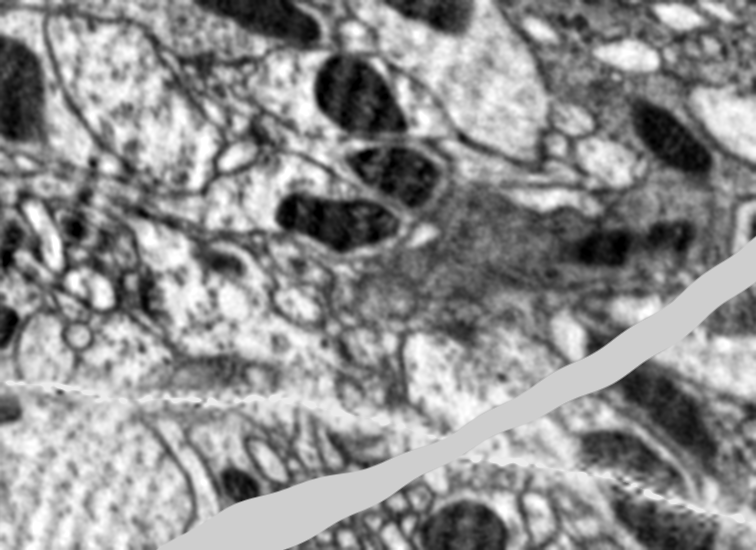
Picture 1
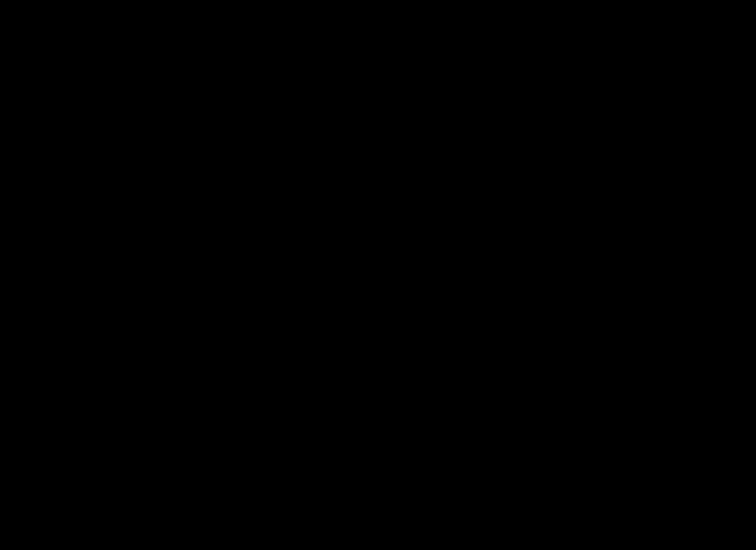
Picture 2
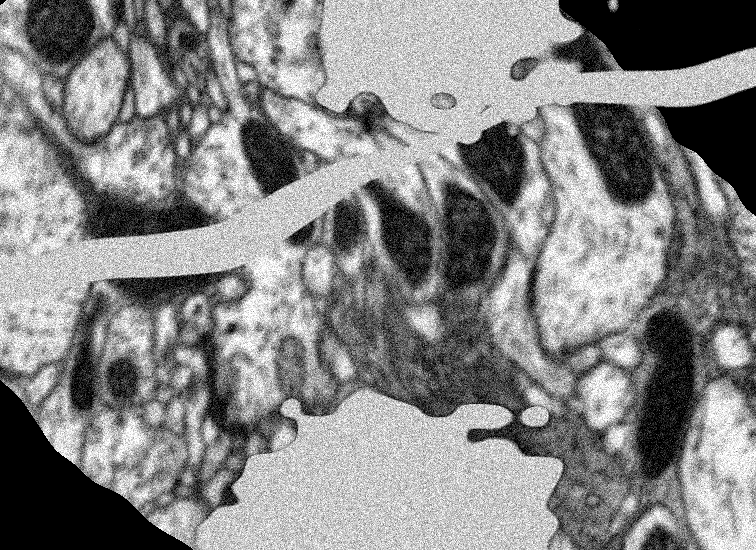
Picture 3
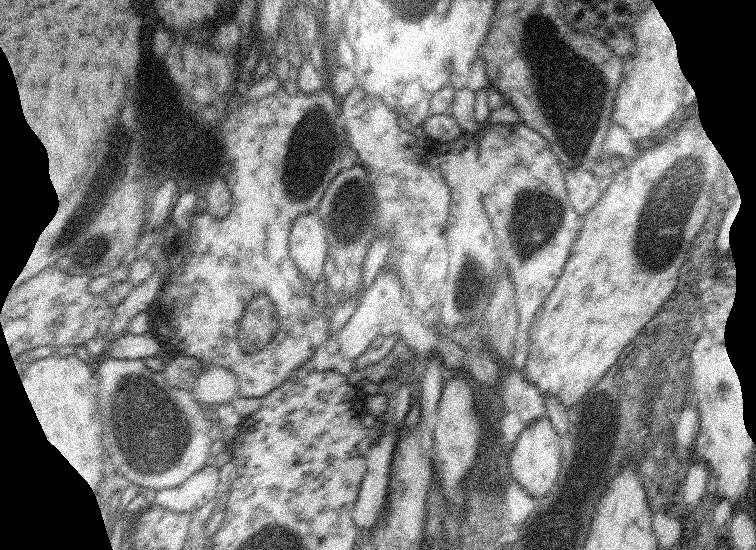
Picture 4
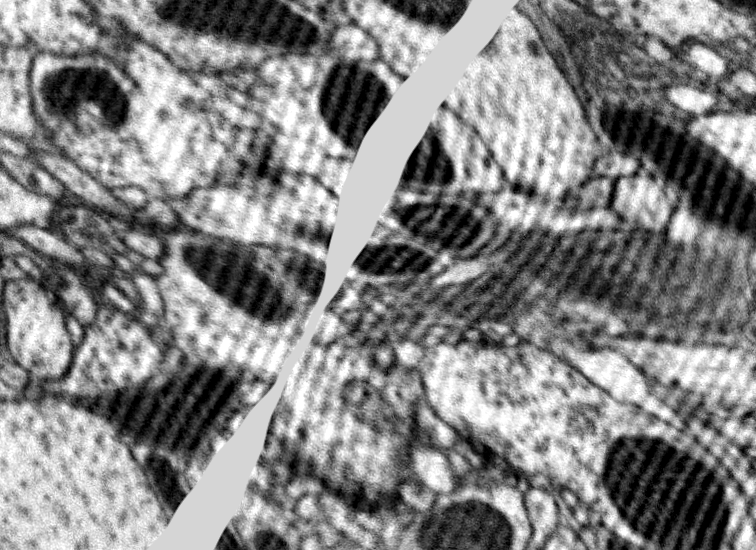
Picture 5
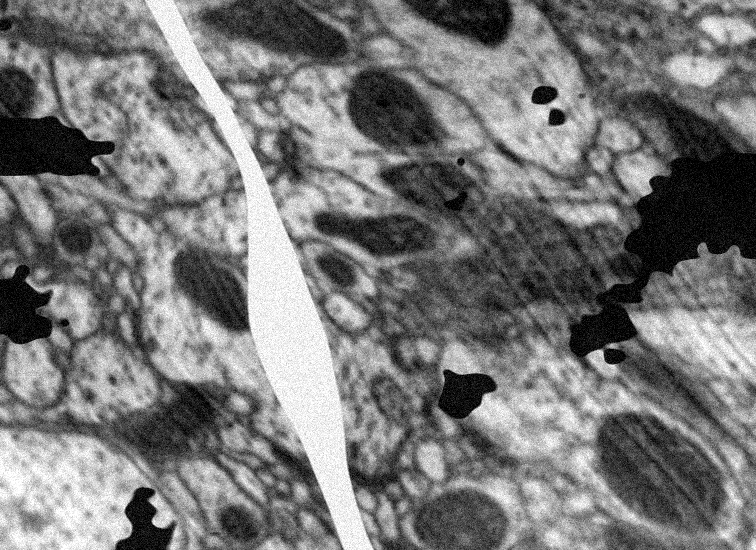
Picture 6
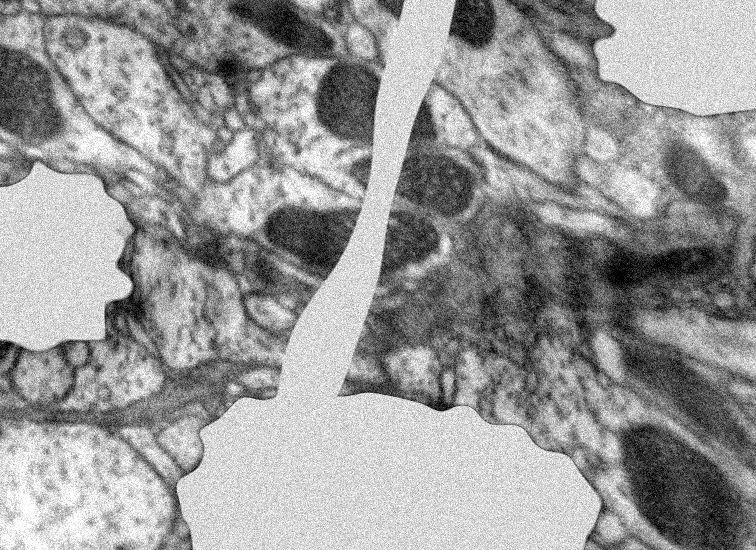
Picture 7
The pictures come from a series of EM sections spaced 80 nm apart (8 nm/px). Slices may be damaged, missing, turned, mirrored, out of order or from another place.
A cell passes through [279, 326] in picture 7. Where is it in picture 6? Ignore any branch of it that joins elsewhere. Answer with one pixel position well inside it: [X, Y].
[347, 314]

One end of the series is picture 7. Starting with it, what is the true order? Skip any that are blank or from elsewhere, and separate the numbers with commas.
7, 1, 6, 3, 5, 4

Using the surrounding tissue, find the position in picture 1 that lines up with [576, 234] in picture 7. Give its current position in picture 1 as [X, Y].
[546, 212]

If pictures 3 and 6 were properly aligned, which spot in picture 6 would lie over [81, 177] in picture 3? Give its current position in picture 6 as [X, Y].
[78, 426]

